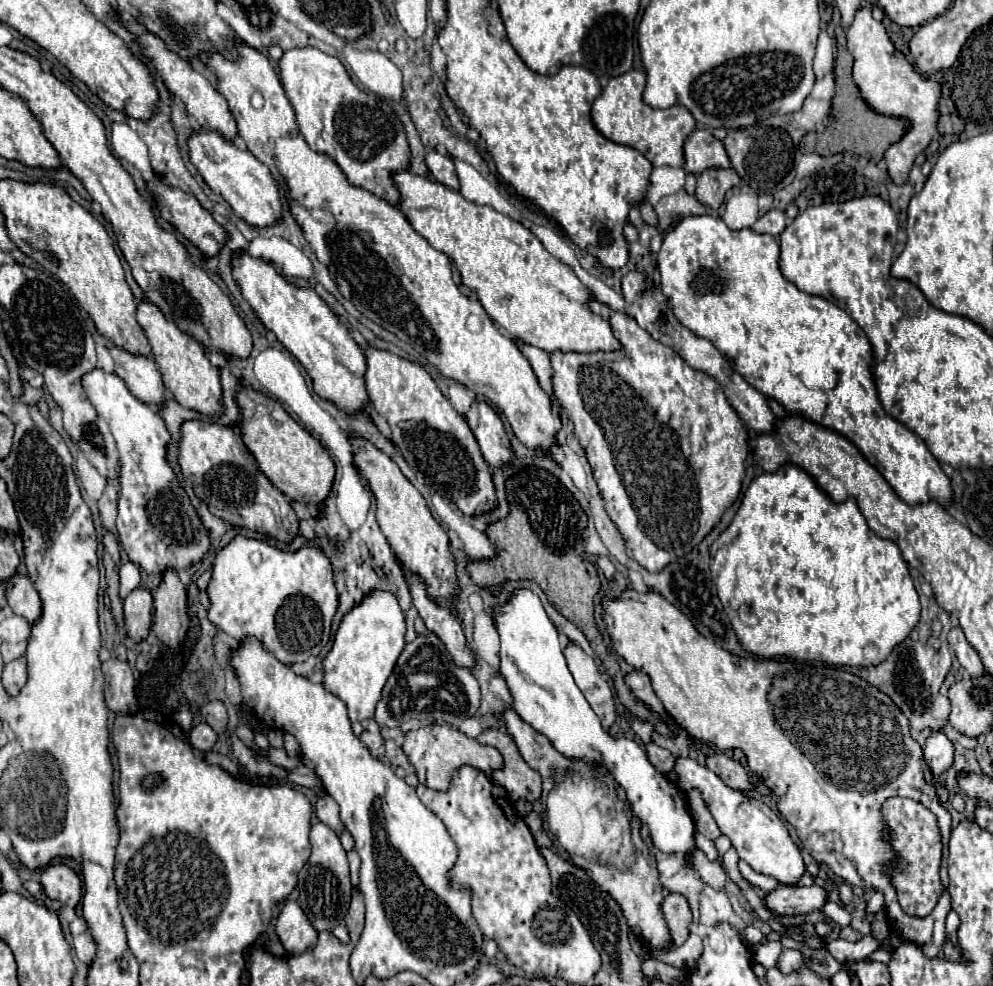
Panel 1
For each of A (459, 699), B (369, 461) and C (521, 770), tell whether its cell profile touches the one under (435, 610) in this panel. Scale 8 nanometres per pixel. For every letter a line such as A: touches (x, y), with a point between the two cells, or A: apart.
A: touches (449, 651)
B: touches (426, 587)
C: apart

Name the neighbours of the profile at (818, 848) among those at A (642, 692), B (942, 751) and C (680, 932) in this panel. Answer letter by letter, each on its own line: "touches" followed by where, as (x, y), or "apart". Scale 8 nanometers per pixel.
A: touches (651, 686)
B: touches (927, 764)
C: apart

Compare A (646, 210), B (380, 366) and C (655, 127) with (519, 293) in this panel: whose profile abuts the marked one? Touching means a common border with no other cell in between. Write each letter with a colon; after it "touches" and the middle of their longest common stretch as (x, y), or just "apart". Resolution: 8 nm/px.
A: apart
B: apart
C: apart

